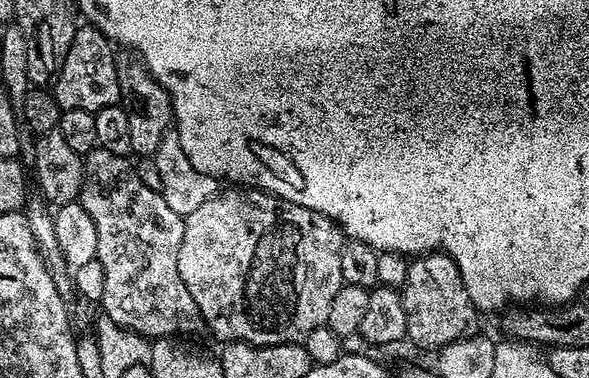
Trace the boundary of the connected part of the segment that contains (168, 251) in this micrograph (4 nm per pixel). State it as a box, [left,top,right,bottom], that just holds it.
[79,146,203,341]

